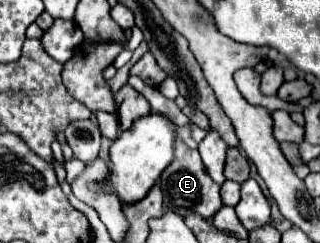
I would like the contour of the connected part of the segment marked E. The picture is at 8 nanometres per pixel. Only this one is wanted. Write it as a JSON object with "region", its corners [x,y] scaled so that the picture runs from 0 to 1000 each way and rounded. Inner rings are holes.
{"region":[[[547,568],[547,650],[509,700],[509,716],[497,733],[497,765],[503,765],[503,790],[509,790],[516,856],[541,864],[566,889],[591,889],[591,881],[616,872],[634,897],[659,897],[697,848],[691,807],[684,807],[684,757],[672,757],[653,733],[653,716],[641,708],[641,683],[628,667],[622,626],[584,609],[566,568]]]}

